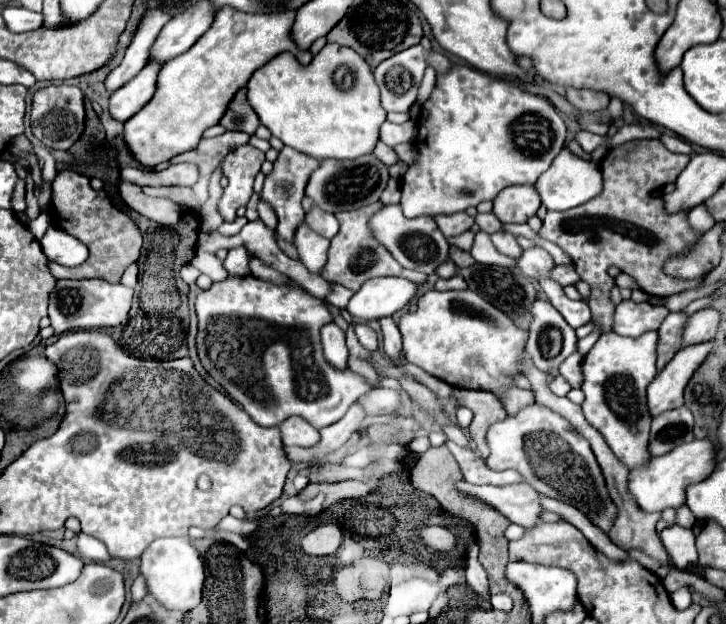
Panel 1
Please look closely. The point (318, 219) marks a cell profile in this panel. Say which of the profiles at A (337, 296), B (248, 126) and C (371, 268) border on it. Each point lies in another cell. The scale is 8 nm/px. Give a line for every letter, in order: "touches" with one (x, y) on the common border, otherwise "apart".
A: apart
B: apart
C: touches (338, 227)

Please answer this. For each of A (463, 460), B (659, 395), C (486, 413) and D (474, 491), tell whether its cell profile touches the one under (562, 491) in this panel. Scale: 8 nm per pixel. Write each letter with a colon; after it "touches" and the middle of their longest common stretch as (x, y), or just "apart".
A: touches (503, 470)
B: apart
C: touches (486, 433)
D: touches (531, 487)

